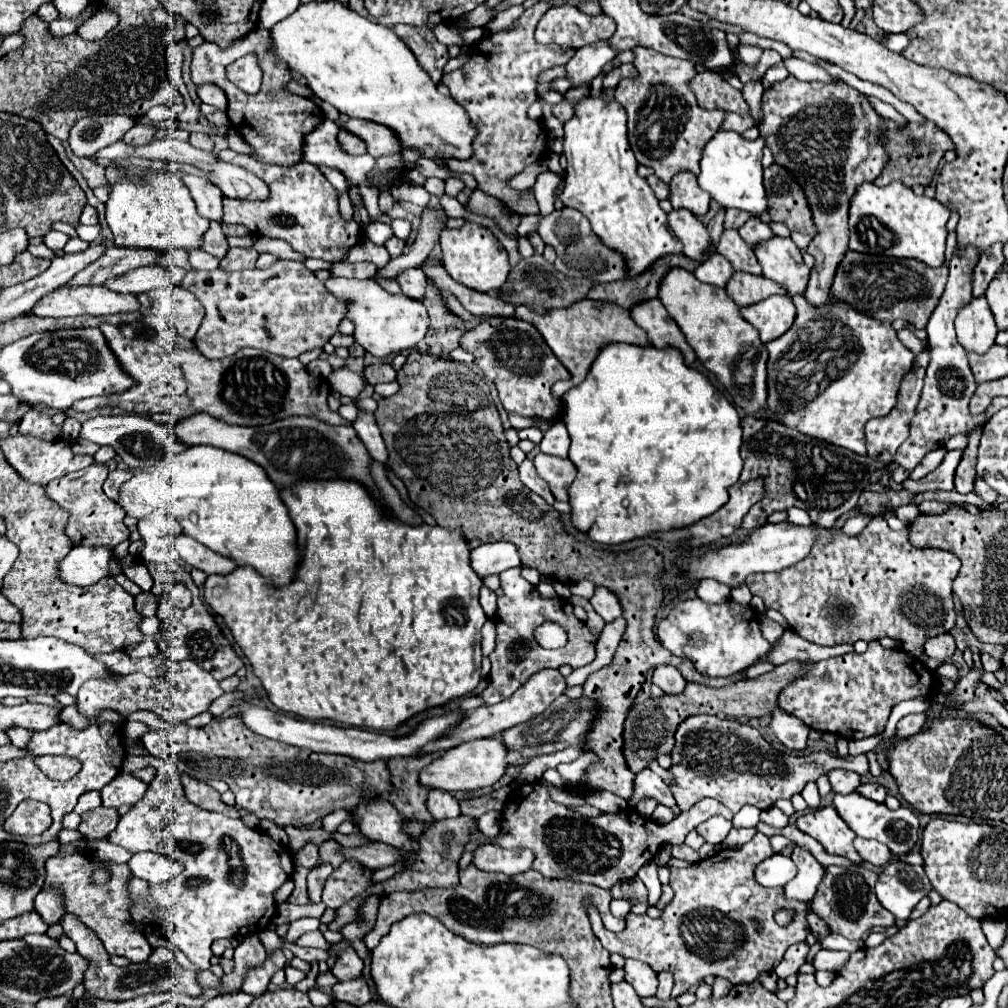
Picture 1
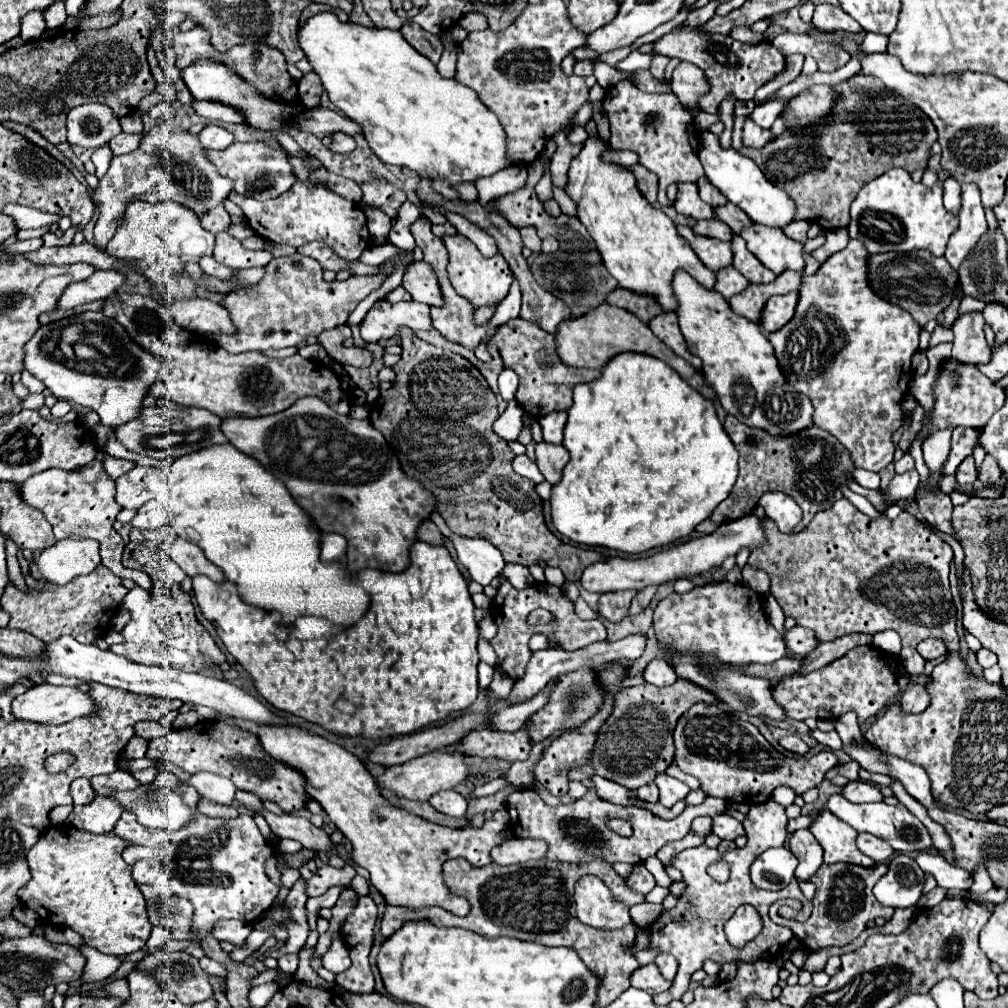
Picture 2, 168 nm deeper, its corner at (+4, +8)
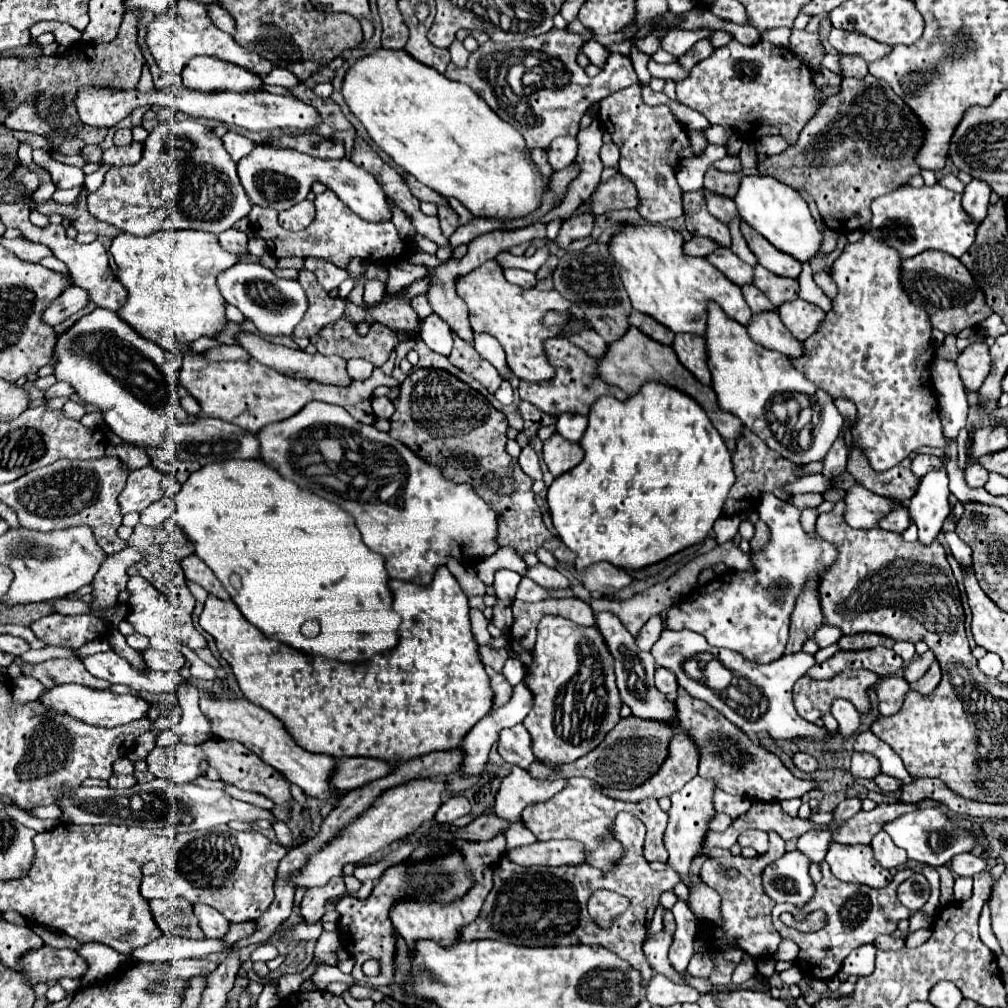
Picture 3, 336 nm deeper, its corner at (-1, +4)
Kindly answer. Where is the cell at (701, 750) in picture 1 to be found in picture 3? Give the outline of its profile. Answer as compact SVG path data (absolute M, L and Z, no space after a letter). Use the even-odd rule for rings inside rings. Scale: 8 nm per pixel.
M679 690L675 704L679 710L677 716L679 716L681 732L689 736L699 750L699 776L713 780L723 792L749 798L755 802L781 802L787 798L801 798L803 794L811 792L817 786L815 780L797 778L779 760L777 754L753 742L743 730L733 726L733 722L729 722L727 718L721 718L717 710L685 694L685 690Z

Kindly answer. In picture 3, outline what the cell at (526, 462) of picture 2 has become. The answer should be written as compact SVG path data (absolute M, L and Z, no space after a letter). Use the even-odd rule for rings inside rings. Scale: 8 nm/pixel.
M525 446L521 456L519 456L519 464L521 464L521 470L531 476L533 480L541 480L543 474L541 474L541 466L539 466L539 460L537 460L537 454L531 446Z

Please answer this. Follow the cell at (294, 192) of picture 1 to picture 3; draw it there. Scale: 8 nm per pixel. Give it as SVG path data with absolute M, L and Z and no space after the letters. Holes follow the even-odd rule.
M325 190L323 194L317 196L315 208L317 208L315 220L307 228L303 228L299 232L281 228L281 224L277 220L277 210L273 210L273 208L253 206L253 210L249 212L249 220L251 220L253 230L267 242L269 252L275 258L283 258L283 256L301 256L301 258L315 256L315 258L325 258L325 260L337 264L339 268L345 268L347 262L353 256L363 258L367 262L379 262L383 258L391 258L391 260L401 258L407 252L407 246L409 246L407 240L401 240L397 236L397 228L391 222L373 224L373 222L361 220L331 190Z

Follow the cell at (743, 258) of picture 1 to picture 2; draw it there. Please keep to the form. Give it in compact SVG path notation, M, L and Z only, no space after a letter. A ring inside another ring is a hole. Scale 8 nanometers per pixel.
M740 236L732 238L732 250L734 250L734 268L742 272L752 284L770 284L776 280L776 274L772 274L766 266L760 264L752 256L752 252L746 248L746 242Z

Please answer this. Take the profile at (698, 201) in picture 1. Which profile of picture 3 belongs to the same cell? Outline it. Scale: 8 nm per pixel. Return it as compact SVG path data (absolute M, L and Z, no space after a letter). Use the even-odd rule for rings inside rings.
M703 190L697 192L685 192L683 194L683 210L685 210L685 220L687 220L687 230L699 236L709 236L717 240L721 246L731 246L731 236L727 224L719 222L713 218L707 210Z

